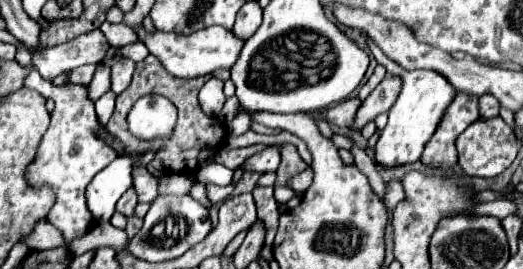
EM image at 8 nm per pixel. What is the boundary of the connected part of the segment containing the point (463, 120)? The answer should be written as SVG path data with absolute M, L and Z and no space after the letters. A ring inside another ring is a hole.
M457 91L447 113L443 113L437 131L425 145L421 155L421 163L437 169L453 169L457 165L457 149L455 139L479 119L479 97L471 93Z

